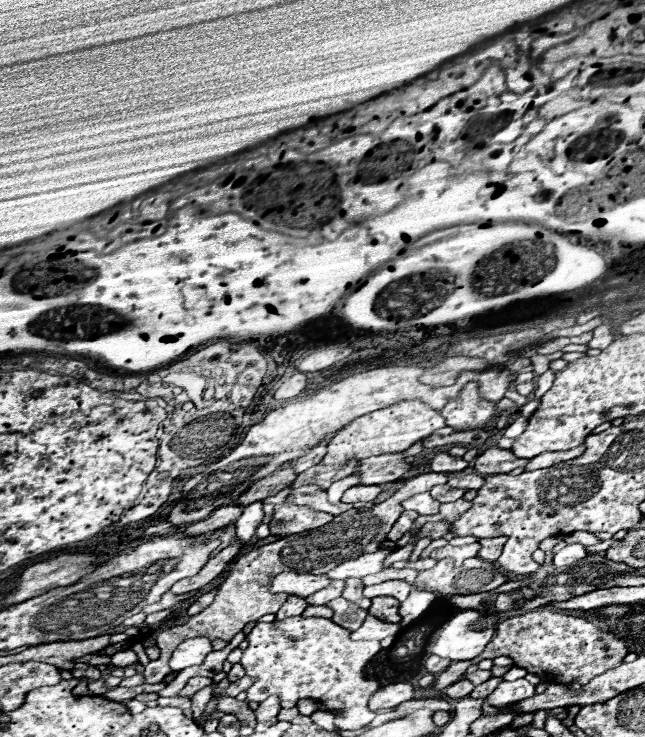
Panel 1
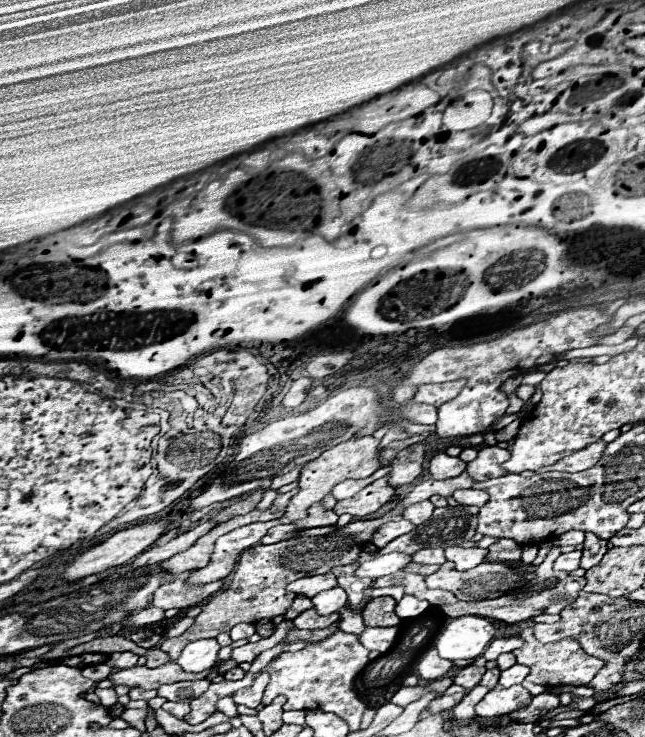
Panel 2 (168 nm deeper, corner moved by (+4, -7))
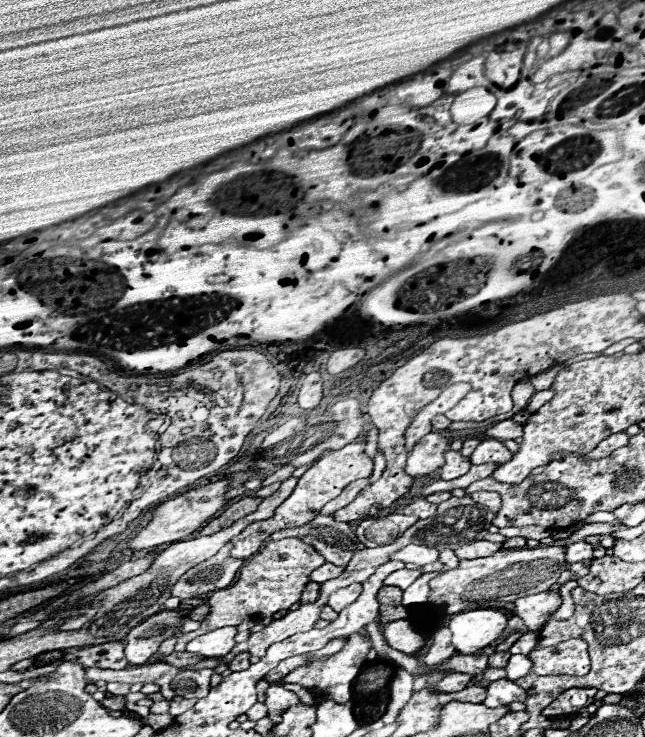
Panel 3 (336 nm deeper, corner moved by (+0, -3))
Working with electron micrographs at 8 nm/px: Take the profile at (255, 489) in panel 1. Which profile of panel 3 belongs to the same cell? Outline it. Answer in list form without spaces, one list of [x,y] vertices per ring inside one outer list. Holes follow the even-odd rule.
[[[244,497],[244,499],[236,501],[236,503],[232,503],[220,517],[214,517],[212,521],[208,521],[206,527],[200,533],[202,535],[212,535],[212,533],[216,533],[216,531],[220,531],[224,527],[230,527],[234,521],[246,517],[248,513],[254,513],[258,509],[258,505],[260,505],[260,499]]]

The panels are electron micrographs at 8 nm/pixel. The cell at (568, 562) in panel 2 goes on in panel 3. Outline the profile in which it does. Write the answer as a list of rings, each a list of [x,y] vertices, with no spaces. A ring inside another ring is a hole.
[[[586,541],[568,543],[566,561],[568,561],[568,563],[576,563],[576,561],[586,561],[586,559],[592,559],[592,551],[594,551],[594,545],[590,545],[590,543],[586,543]]]

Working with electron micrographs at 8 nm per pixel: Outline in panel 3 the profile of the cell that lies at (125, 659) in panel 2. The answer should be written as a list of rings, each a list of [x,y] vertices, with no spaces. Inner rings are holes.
[[[164,609],[148,619],[144,623],[136,625],[128,637],[126,637],[126,657],[132,665],[144,665],[148,663],[160,643],[168,637],[178,635],[180,625],[186,621],[186,617],[178,609]]]

